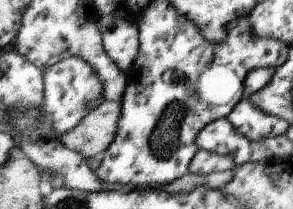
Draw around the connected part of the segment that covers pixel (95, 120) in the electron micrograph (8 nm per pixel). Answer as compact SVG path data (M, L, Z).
M107 100L97 106L73 131L65 135L67 147L87 159L103 157L117 137L124 105Z

